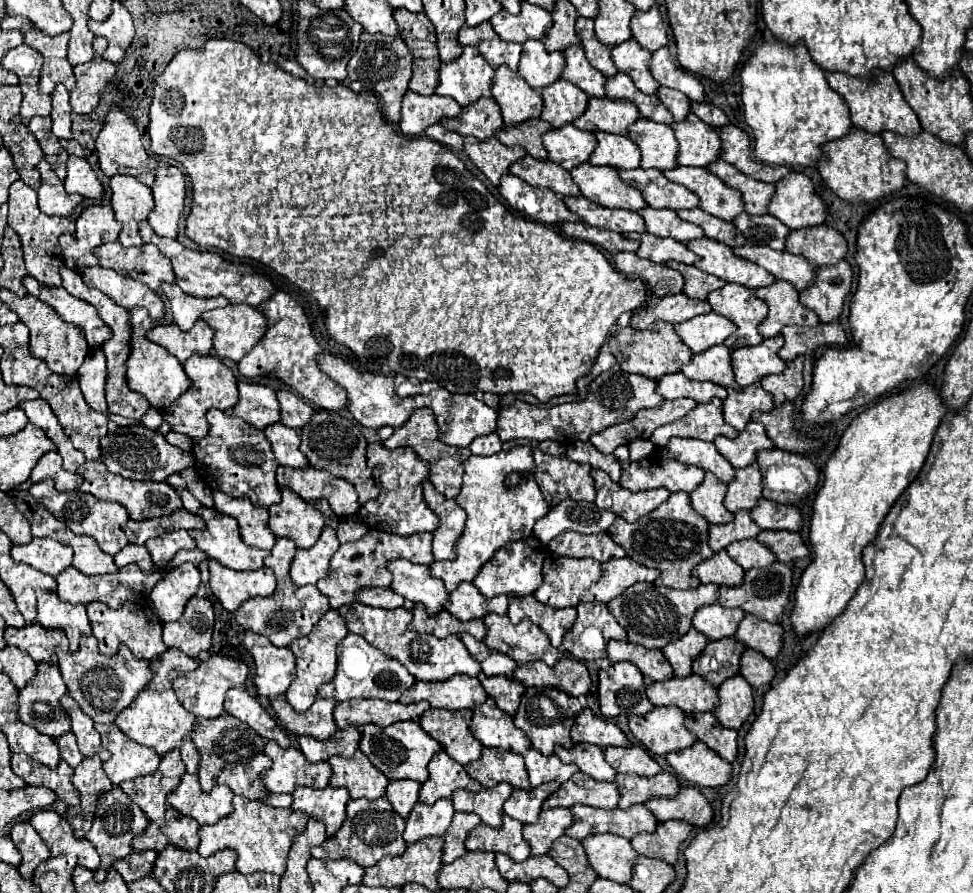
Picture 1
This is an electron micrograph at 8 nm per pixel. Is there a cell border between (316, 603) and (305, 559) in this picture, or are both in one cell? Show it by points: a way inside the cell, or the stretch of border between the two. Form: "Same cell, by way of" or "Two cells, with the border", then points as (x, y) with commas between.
Two cells, with the border (297, 548), (290, 566), (290, 578), (299, 587), (316, 585)

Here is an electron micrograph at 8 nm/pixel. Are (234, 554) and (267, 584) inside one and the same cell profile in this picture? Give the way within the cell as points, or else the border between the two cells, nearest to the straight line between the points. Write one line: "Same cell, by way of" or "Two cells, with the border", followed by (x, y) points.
Two cells, with the border (209, 559), (216, 559), (220, 564), (223, 564), (228, 568), (232, 568), (232, 570), (257, 570), (263, 568), (265, 565)

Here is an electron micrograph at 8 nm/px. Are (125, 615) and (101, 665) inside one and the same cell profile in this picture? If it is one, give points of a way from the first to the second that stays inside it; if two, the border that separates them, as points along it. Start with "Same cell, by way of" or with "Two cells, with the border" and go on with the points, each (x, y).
Two cells, with the border (92, 635), (97, 640), (100, 652), (106, 656), (118, 654), (121, 645), (126, 645), (134, 653), (134, 656), (137, 656)

